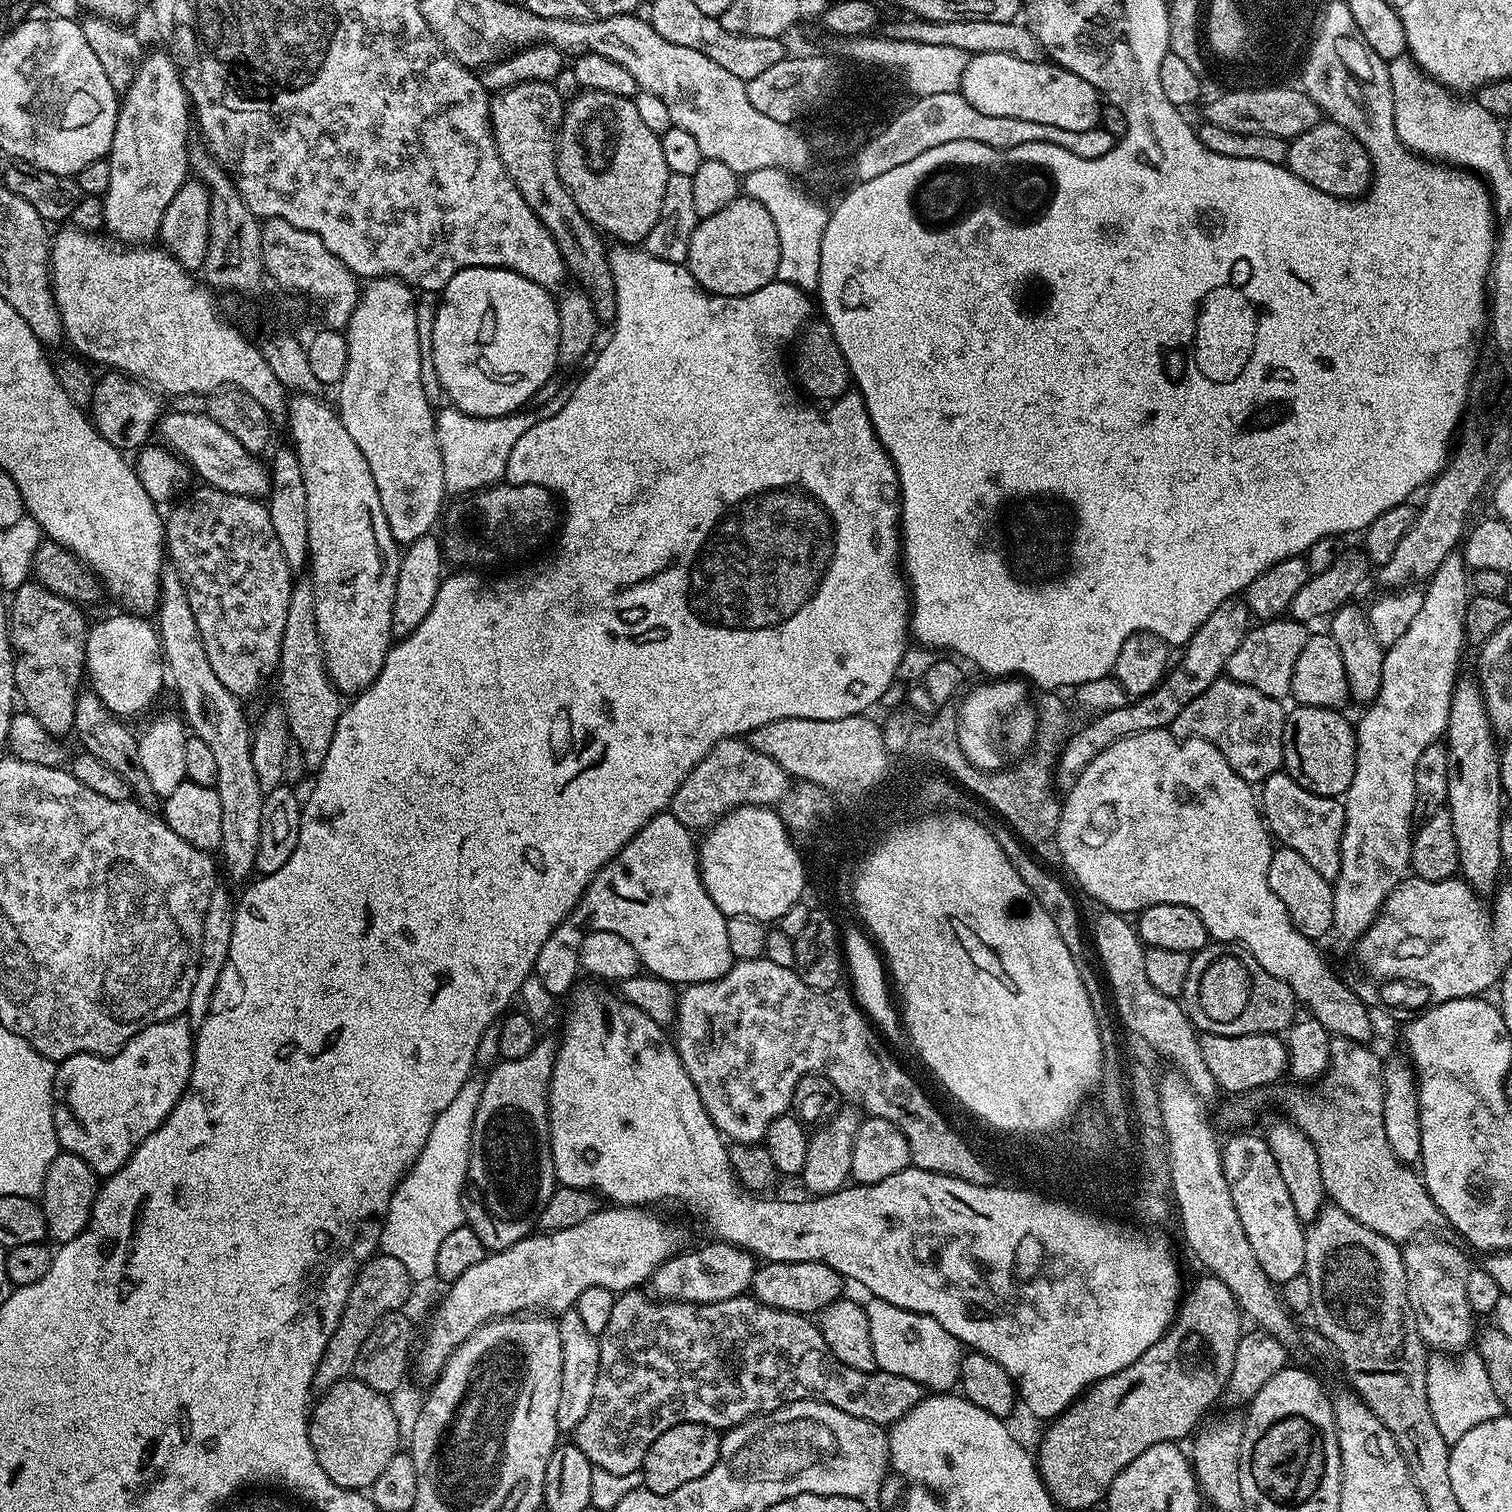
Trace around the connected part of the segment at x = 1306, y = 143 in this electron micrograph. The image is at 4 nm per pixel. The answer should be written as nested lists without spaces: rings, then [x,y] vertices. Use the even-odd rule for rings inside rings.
[[[1331,122],[1315,124],[1310,130],[1292,137],[1288,145],[1289,168],[1295,179],[1314,186],[1314,190],[1322,190],[1331,196],[1341,198],[1360,198],[1367,193],[1372,182],[1372,160],[1367,148],[1342,126]]]

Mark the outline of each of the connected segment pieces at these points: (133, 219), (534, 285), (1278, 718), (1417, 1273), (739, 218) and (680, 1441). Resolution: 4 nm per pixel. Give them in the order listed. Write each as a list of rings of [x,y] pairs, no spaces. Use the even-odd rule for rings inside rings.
[[[149,51],[145,55],[144,60],[140,63],[138,74],[134,74],[134,82],[123,93],[122,103],[119,105],[116,113],[116,129],[114,130],[114,138],[112,139],[112,149],[107,154],[110,162],[110,190],[106,190],[104,195],[104,228],[115,239],[120,240],[123,244],[129,246],[144,246],[149,242],[157,239],[160,227],[162,226],[162,214],[166,214],[166,206],[174,198],[174,194],[178,194],[178,190],[184,184],[185,180],[190,176],[190,143],[188,144],[188,116],[190,120],[190,101],[187,92],[184,90],[184,81],[182,79],[181,69],[176,68],[176,64],[164,52]]]
[[[464,268],[461,272],[456,272],[454,274],[454,278],[450,278],[450,282],[448,285],[444,287],[442,293],[442,301],[439,302],[438,307],[436,309],[436,317],[434,318],[434,330],[432,331],[432,347],[430,349],[430,355],[432,355],[432,364],[430,360],[430,368],[436,371],[436,376],[440,379],[440,384],[444,387],[444,392],[449,396],[451,407],[454,407],[459,410],[459,412],[465,412],[466,414],[470,414],[471,416],[477,416],[478,418],[494,418],[495,416],[510,416],[514,412],[519,412],[521,409],[525,407],[529,403],[531,396],[534,394],[536,390],[547,379],[555,377],[557,375],[558,370],[558,361],[560,355],[558,354],[558,300],[555,295],[549,289],[543,288],[542,286],[538,286],[538,282],[530,282],[530,278],[522,278],[522,274],[518,274],[517,272],[512,272],[508,268]]]
[[[1221,678],[1202,690],[1202,694],[1174,718],[1170,731],[1174,736],[1197,736],[1210,742],[1241,778],[1259,786],[1270,774],[1284,768],[1284,706],[1281,701],[1262,694],[1262,690],[1254,690],[1254,686]]]
[[[1428,1240],[1425,1244],[1412,1242],[1403,1249],[1404,1269],[1408,1283],[1410,1306],[1418,1319],[1420,1337],[1429,1349],[1440,1354],[1456,1352],[1460,1354],[1464,1348],[1473,1343],[1474,1313],[1466,1296],[1466,1280],[1470,1263],[1460,1248],[1452,1244],[1443,1244],[1440,1240]],[[1464,1348],[1464,1349],[1463,1349]]]
[[[741,194],[718,214],[710,214],[697,223],[690,238],[686,267],[700,287],[714,296],[745,296],[776,279],[779,253],[774,218],[762,202]]]
[[[684,1424],[671,1426],[664,1434],[659,1434],[646,1452],[642,1471],[644,1487],[654,1494],[670,1494],[694,1478],[702,1478],[714,1462],[718,1462],[721,1433],[708,1424]]]

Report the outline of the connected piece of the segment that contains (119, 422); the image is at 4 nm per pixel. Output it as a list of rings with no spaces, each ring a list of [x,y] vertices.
[[[108,370],[97,379],[90,405],[92,425],[110,442],[110,446],[121,450],[139,450],[149,443],[148,435],[157,431],[162,419],[160,412],[159,391],[153,390],[147,383],[133,377],[125,376],[122,372]]]

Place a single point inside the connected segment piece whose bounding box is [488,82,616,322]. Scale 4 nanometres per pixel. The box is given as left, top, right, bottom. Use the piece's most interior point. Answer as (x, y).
(525, 119)

